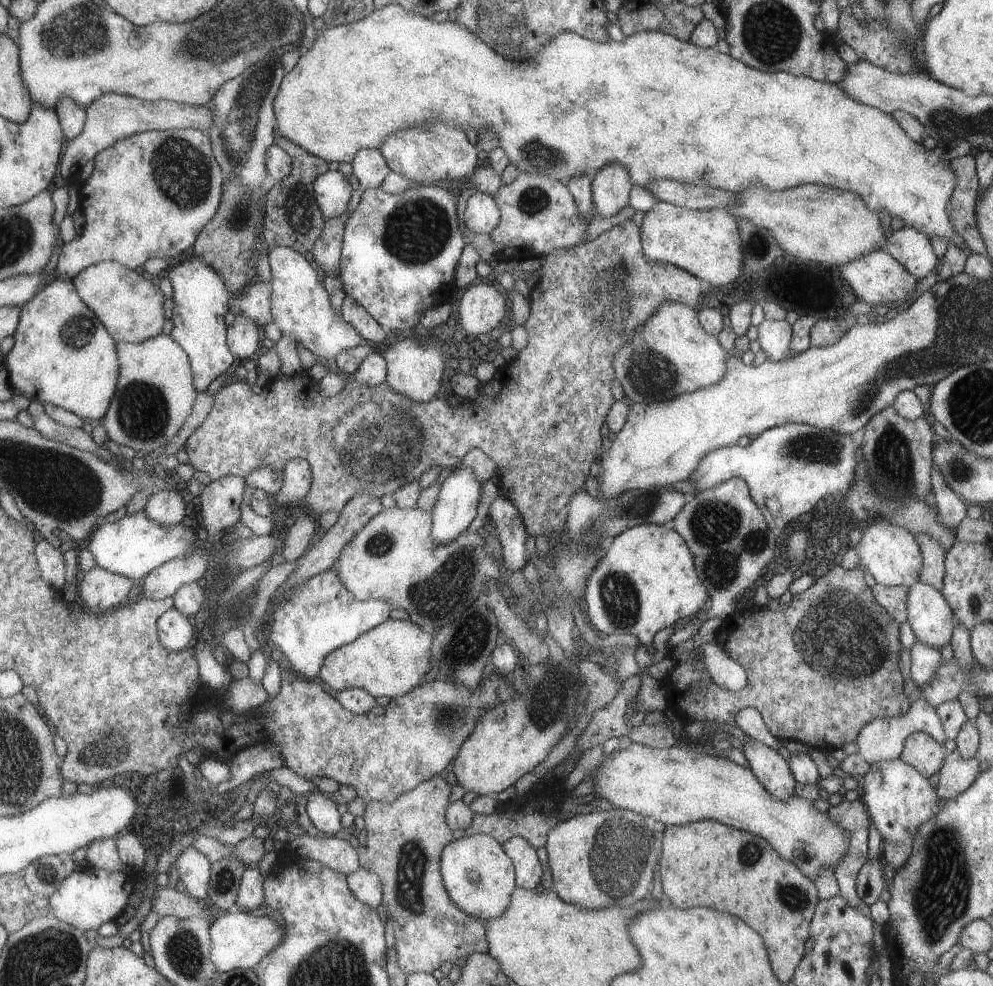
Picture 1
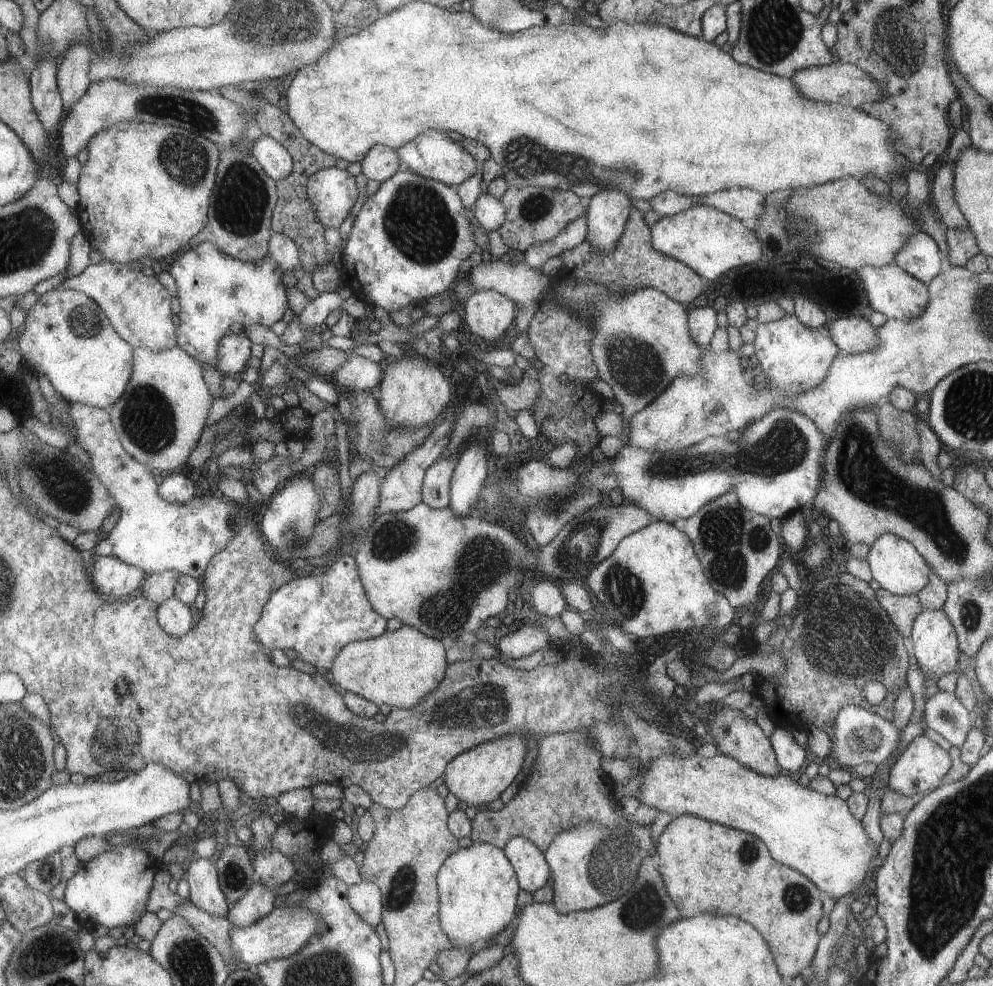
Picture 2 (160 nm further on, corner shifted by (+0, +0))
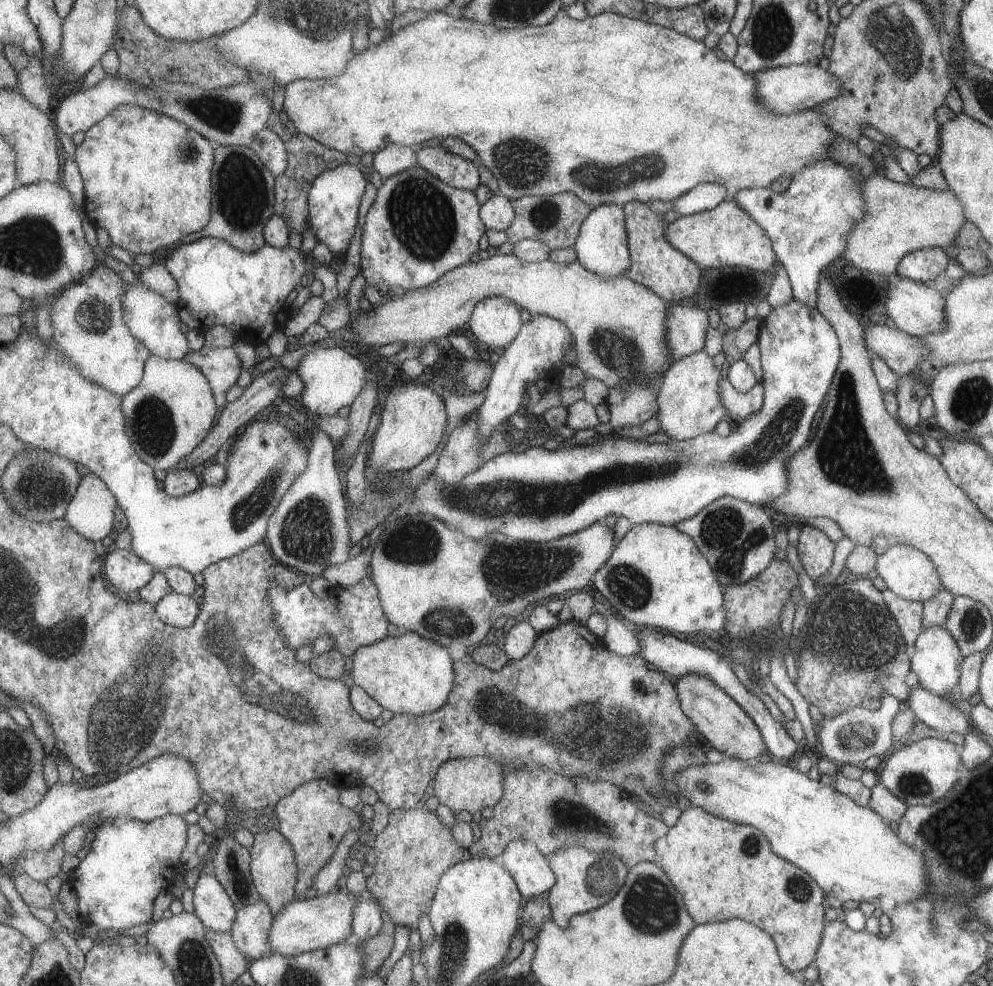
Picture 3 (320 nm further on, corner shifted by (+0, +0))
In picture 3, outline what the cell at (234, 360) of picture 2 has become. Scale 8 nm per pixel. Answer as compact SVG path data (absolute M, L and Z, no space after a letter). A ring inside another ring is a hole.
M203 345L200 350L193 351L184 357L193 362L197 369L208 378L216 397L217 408L225 408L225 390L236 384L241 372L241 363L232 346L209 348Z

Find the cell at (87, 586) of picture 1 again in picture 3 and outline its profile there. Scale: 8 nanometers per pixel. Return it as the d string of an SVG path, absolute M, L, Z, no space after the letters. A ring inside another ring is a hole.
M115 549L107 555L103 573L112 589L131 595L147 586L155 578L157 570L132 549Z

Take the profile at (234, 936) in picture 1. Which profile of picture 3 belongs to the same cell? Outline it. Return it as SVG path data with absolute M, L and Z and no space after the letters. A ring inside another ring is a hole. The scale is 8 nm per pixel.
M335 892L289 902L279 912L272 915L271 926L267 930L267 944L271 946L272 954L295 956L297 954L321 950L347 938L352 933L352 909L355 898L350 894Z

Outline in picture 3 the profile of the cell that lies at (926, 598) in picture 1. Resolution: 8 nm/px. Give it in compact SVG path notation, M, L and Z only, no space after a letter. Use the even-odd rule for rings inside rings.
M944 626L922 627L913 642L911 655L913 656L911 658L912 670L919 679L917 686L931 694L950 697L950 691L955 689L957 680L960 680L961 662L964 657L957 647L956 641L953 640L953 636L945 630Z

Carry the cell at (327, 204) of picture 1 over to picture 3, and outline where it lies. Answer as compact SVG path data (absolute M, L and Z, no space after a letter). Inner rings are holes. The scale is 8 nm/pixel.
M347 162L336 168L319 172L307 190L308 222L316 243L323 242L331 248L332 255L343 254L357 224L357 208L365 188L363 174Z

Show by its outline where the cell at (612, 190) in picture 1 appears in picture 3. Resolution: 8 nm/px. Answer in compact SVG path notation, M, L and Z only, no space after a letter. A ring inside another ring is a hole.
M605 204L592 208L580 228L576 243L573 244L576 262L593 274L609 278L621 277L621 272L629 268L627 230L624 210L619 205Z

